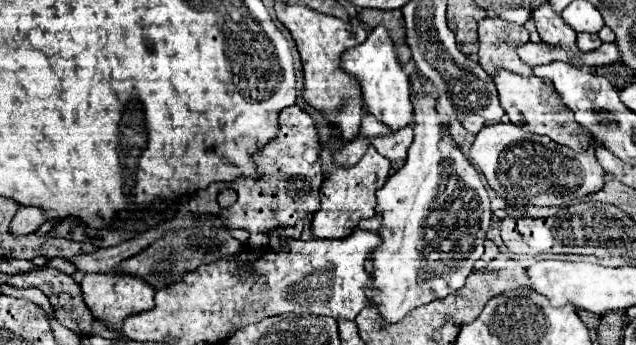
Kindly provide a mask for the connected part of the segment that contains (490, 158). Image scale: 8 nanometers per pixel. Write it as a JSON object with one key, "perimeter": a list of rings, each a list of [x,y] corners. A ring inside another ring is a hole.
{"perimeter":[[[492,124],[486,126],[474,140],[470,152],[468,152],[470,164],[482,172],[482,176],[488,180],[490,188],[508,200],[514,206],[568,206],[572,200],[578,200],[586,194],[592,194],[604,186],[604,170],[594,158],[594,150],[584,154],[576,154],[574,150],[560,146],[552,142],[548,136],[538,136],[522,130],[516,124]]]}

